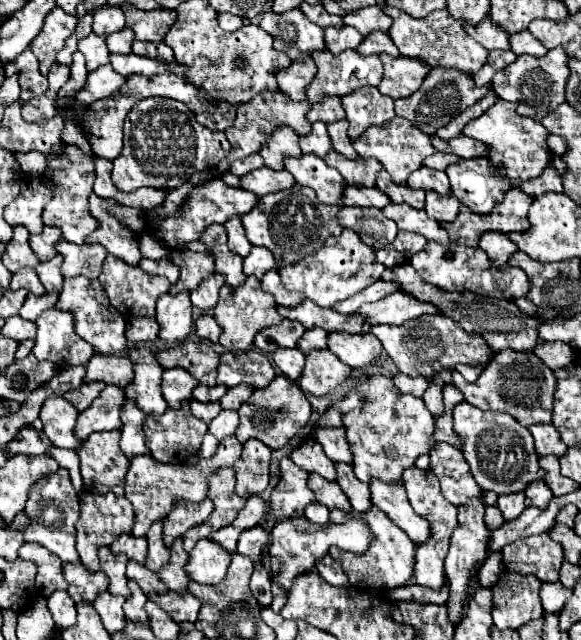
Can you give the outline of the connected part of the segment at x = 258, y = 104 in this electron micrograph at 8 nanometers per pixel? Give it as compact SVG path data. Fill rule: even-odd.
M278 88L278 92L262 92L262 96L256 96L254 100L250 100L246 104L238 104L236 106L236 120L226 130L226 136L228 136L228 142L230 142L232 150L230 150L230 156L226 156L226 160L220 160L216 172L218 174L224 174L224 172L228 172L228 168L230 168L230 164L234 160L246 158L246 156L258 152L266 144L266 140L270 138L272 130L278 128L278 126L282 126L282 124L292 126L300 136L308 134L310 132L310 126L312 126L306 120L308 108L310 108L310 102L308 100L300 100L300 102L290 100L290 96L286 96L280 88Z

